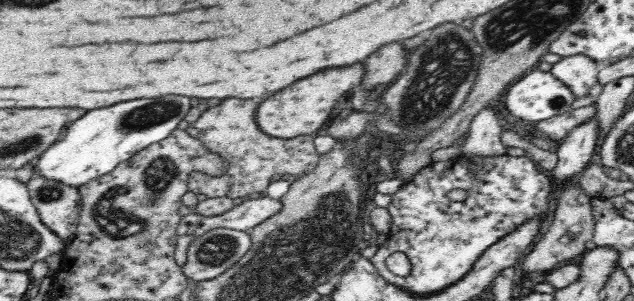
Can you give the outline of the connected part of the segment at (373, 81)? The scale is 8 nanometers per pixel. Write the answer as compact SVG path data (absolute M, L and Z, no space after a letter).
M400 43L380 47L380 51L374 51L366 61L366 81L363 81L361 88L370 90L382 83L390 85L406 63L408 57Z

